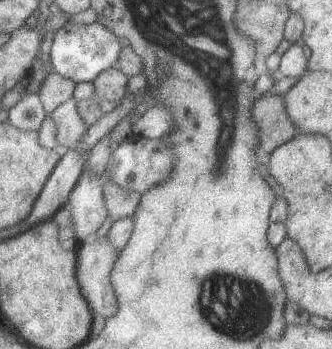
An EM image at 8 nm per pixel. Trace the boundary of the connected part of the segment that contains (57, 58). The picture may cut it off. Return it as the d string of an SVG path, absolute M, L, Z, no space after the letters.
M67 22L57 29L50 49L50 62L55 73L63 75L73 82L91 82L100 72L117 66L121 52L118 36L99 22L92 24L73 24Z

